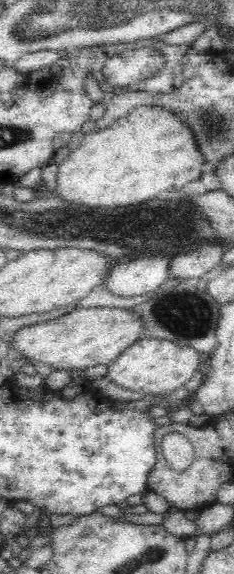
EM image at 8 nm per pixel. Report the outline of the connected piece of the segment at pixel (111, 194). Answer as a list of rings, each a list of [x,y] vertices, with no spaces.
[[[140,105],[114,124],[84,134],[78,148],[58,166],[57,190],[40,192],[60,195],[63,205],[130,206],[164,192],[180,192],[186,184],[202,177],[205,162],[192,129],[180,115],[160,105]]]

